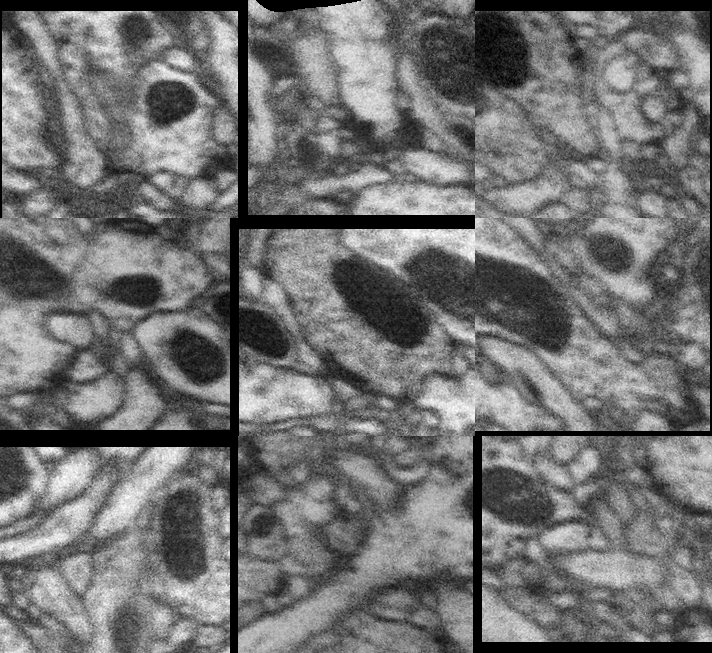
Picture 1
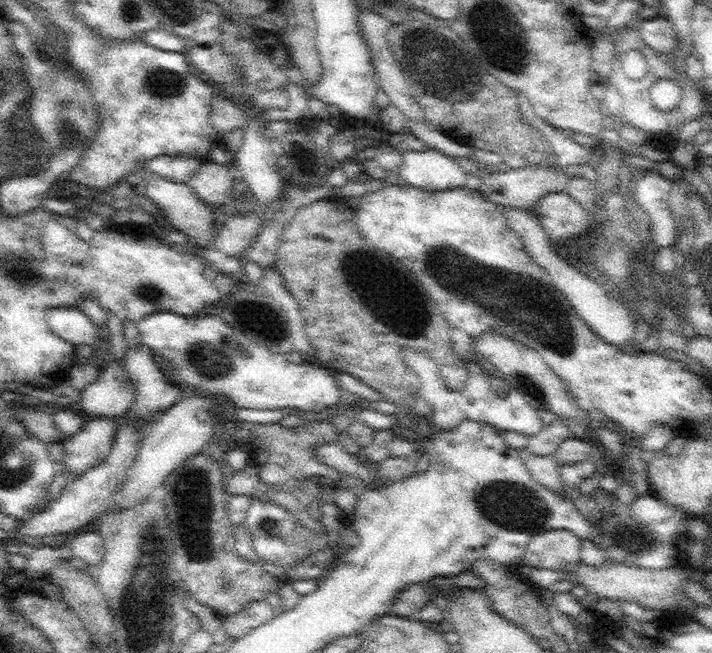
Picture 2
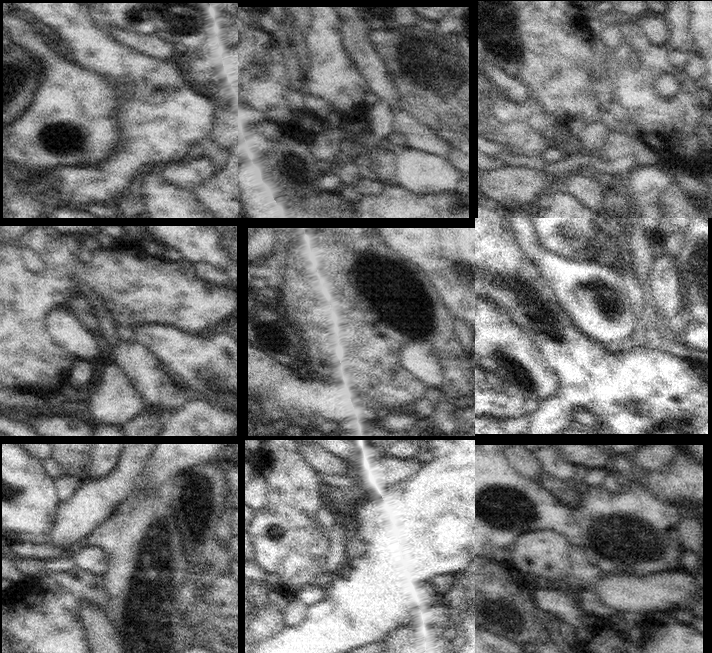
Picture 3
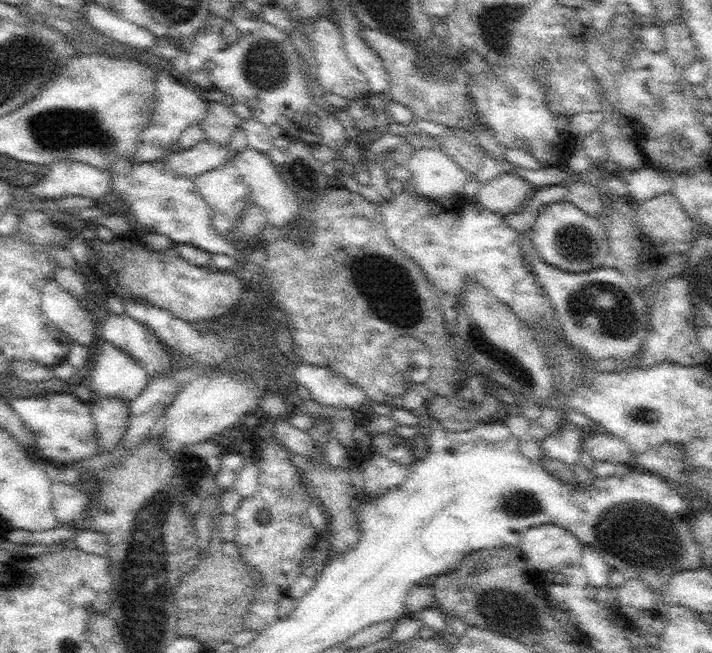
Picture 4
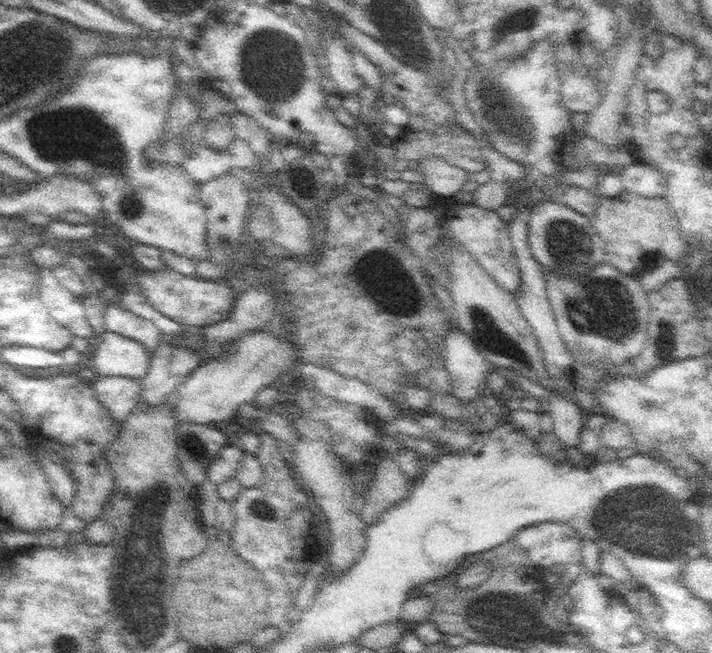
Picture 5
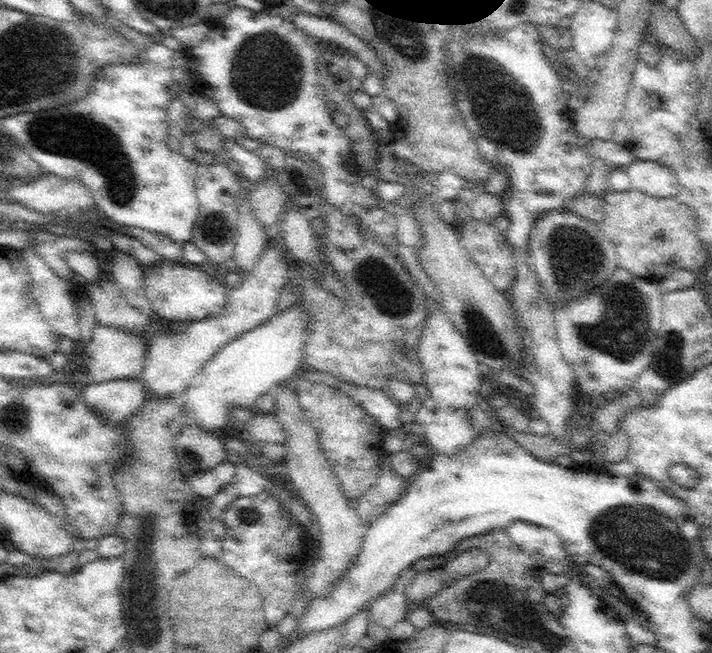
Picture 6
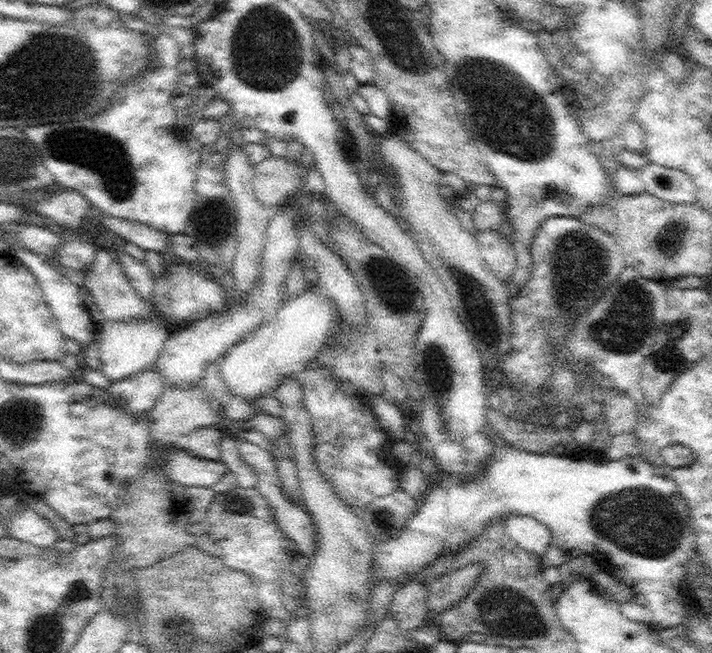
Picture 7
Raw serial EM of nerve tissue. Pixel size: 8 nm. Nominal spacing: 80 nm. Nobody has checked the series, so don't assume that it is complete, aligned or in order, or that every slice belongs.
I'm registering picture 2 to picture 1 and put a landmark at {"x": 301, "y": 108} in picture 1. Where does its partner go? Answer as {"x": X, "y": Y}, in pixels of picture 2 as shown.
{"x": 292, "y": 105}

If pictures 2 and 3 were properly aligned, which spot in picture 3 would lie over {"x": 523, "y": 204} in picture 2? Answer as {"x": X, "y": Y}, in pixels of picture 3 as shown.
{"x": 524, "y": 199}

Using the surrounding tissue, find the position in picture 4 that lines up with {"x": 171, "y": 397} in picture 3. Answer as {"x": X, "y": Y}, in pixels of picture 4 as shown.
{"x": 170, "y": 383}

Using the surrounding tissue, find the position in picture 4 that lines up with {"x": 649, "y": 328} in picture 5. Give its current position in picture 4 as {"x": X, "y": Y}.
{"x": 650, "y": 332}

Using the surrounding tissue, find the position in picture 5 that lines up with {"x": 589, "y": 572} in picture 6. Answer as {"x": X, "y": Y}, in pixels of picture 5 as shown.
{"x": 592, "y": 560}

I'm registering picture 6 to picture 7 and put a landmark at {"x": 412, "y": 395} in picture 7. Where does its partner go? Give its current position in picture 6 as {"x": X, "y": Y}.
{"x": 408, "y": 387}

